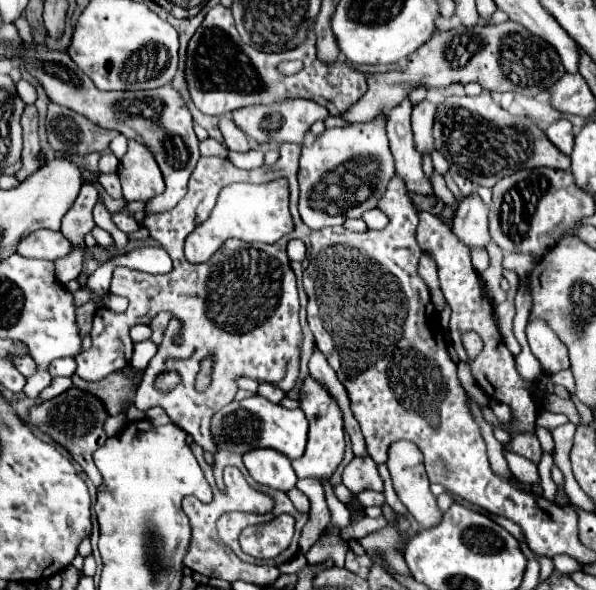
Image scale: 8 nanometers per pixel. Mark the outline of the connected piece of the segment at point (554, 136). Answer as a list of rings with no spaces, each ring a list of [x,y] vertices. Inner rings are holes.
[[[559,119],[555,121],[547,131],[545,135],[549,137],[549,141],[563,153],[563,155],[571,155],[571,149],[573,149],[573,127],[567,119]]]

